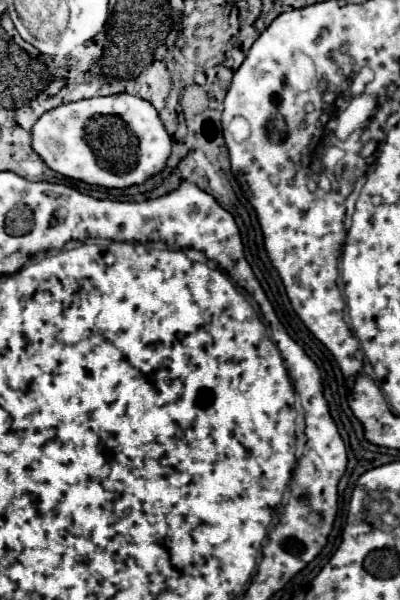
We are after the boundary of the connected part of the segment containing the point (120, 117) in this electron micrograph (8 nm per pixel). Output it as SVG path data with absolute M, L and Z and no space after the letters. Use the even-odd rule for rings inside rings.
M114 94L60 104L44 112L32 126L32 150L62 176L104 188L128 188L166 166L172 142L148 100Z

